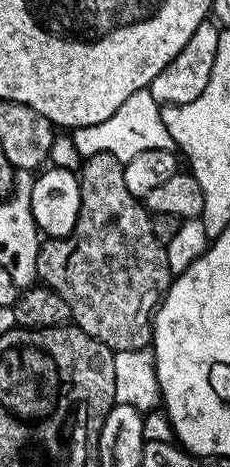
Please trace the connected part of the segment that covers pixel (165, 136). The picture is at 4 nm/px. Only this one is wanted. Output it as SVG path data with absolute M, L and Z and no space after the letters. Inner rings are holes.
M151 88L139 89L110 115L110 119L102 119L102 123L94 123L90 127L71 130L72 145L80 152L81 158L99 153L114 155L119 161L134 159L141 151L154 151L155 149L175 150L174 139L170 139L170 131L166 131L162 107L154 99Z

